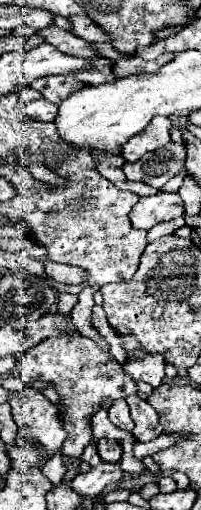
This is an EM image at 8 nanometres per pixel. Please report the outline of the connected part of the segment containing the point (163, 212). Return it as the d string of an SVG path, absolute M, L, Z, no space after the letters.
M159 192L155 196L141 198L133 206L129 220L133 222L133 228L137 228L137 230L151 230L155 224L173 220L183 214L185 214L185 208L183 208L179 194Z

